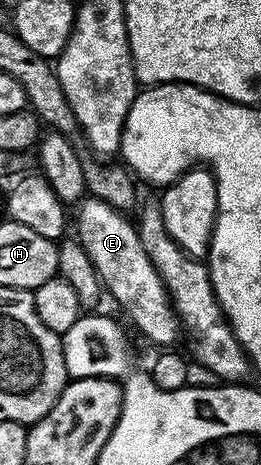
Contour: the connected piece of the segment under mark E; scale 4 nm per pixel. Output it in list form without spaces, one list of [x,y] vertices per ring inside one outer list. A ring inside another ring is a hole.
[[[88,195],[74,209],[73,228],[79,231],[77,239],[89,254],[104,289],[123,307],[124,314],[135,323],[136,330],[155,344],[171,346],[181,336],[179,317],[171,305],[171,296],[167,293],[161,274],[153,266],[145,246],[141,246],[139,231],[126,218],[109,202]]]

